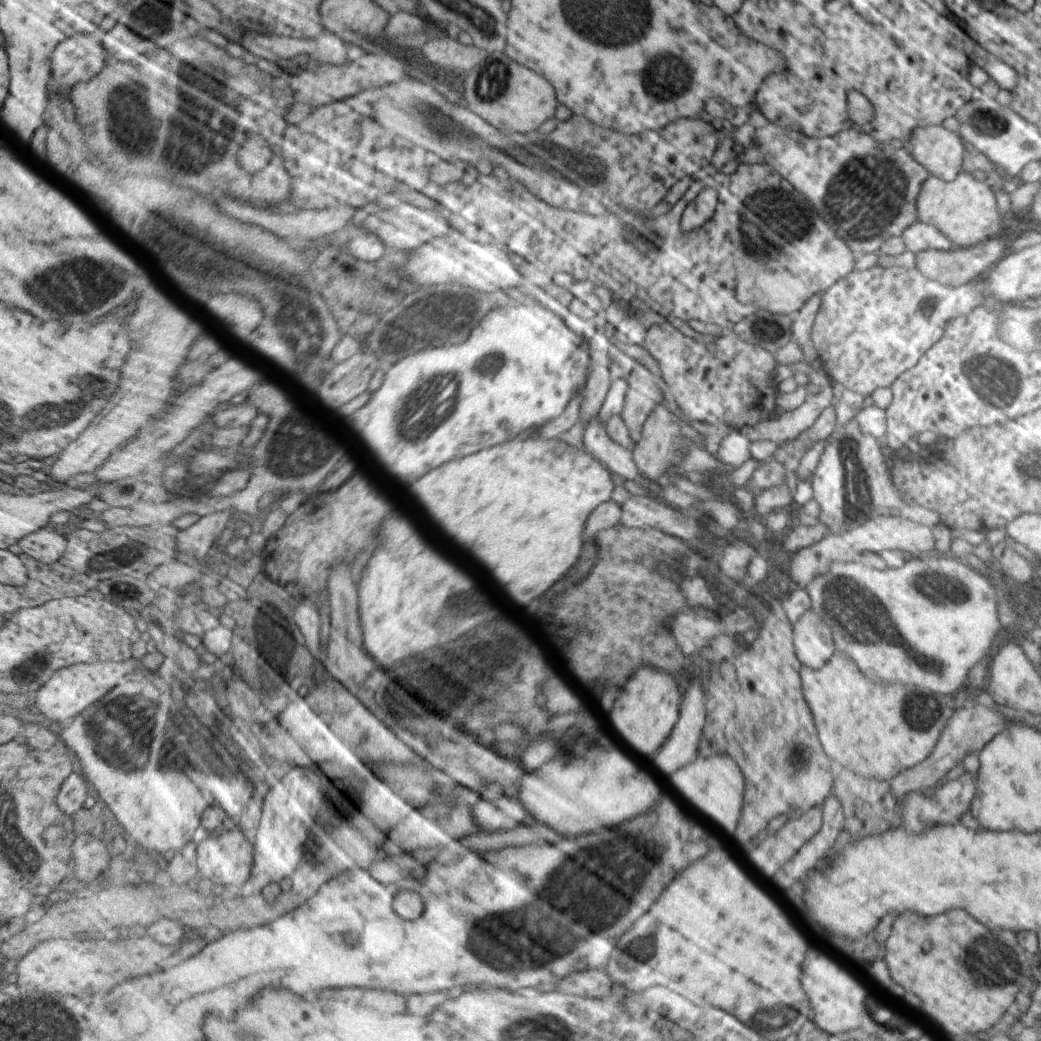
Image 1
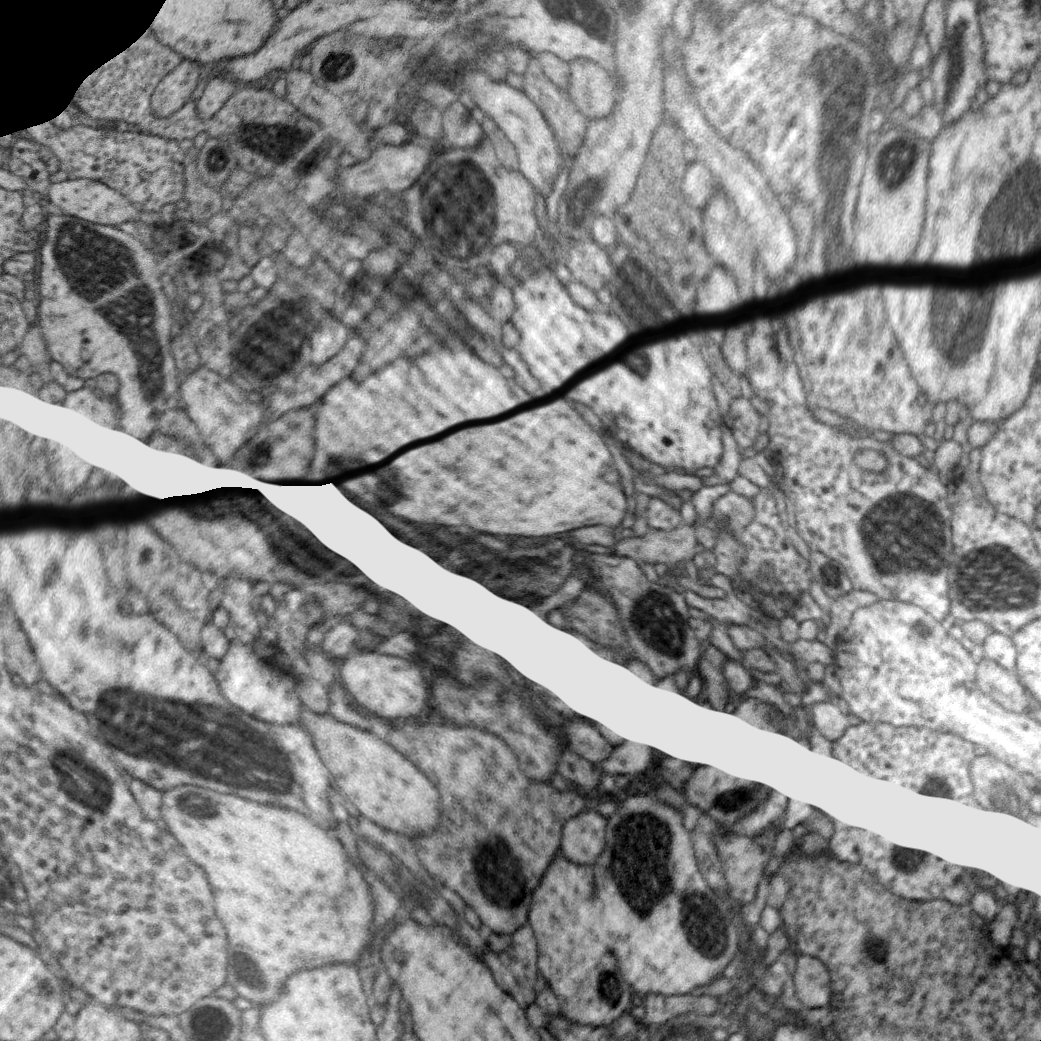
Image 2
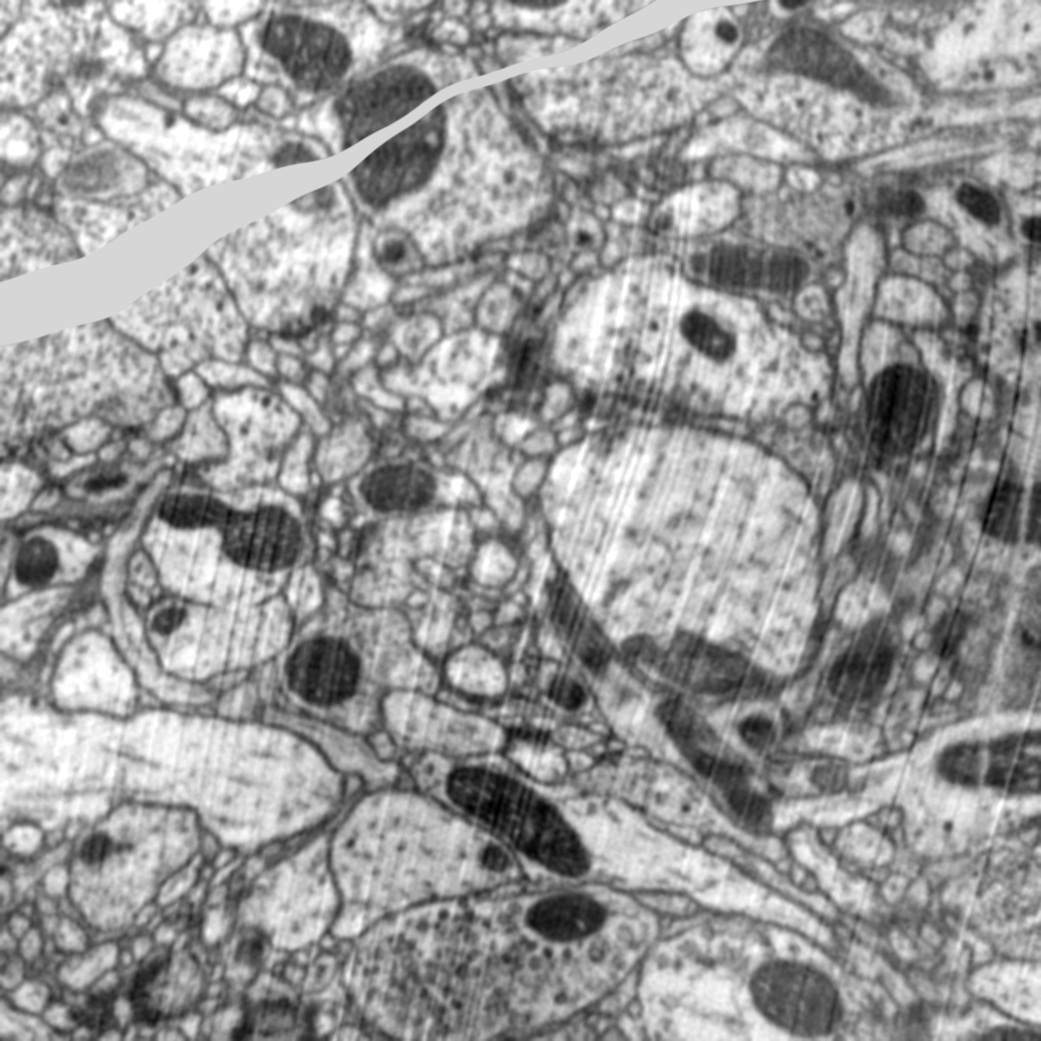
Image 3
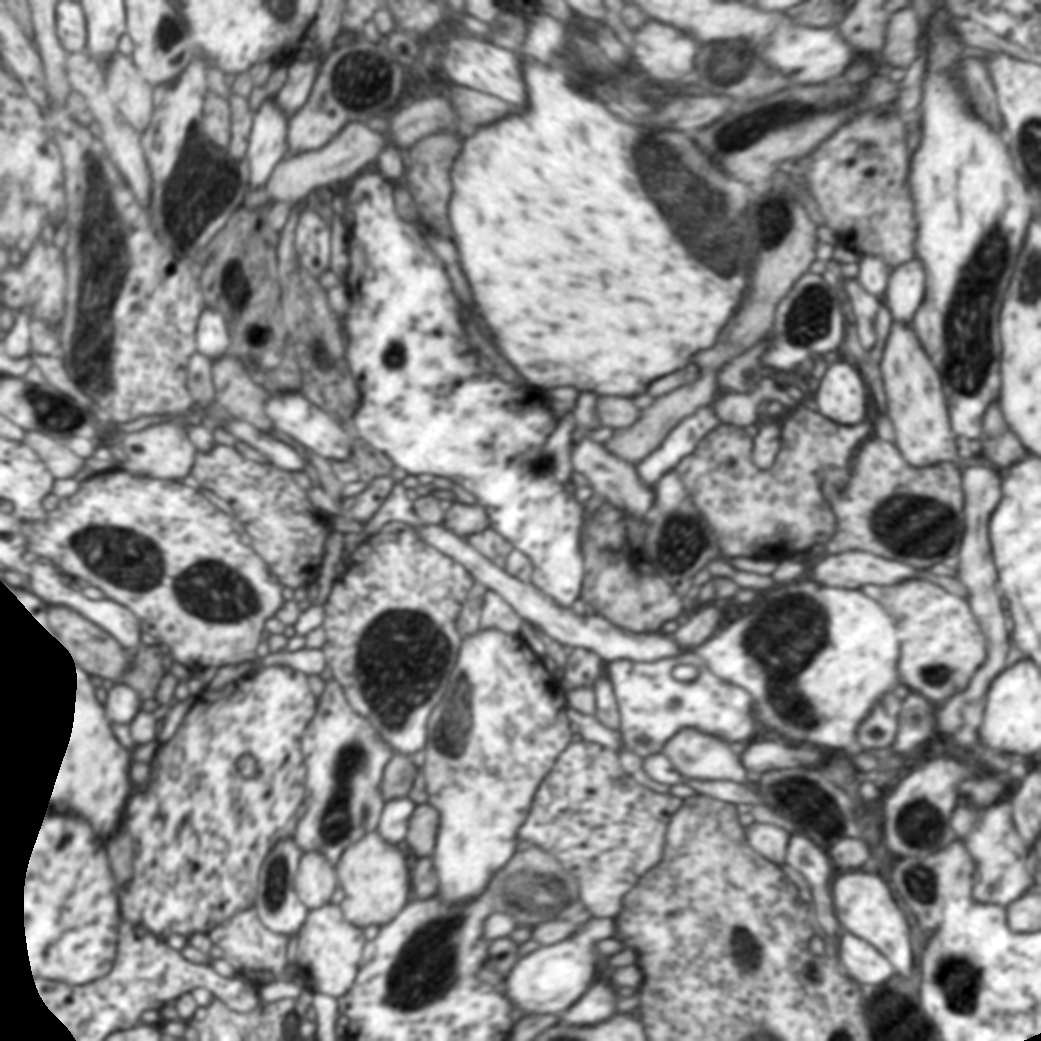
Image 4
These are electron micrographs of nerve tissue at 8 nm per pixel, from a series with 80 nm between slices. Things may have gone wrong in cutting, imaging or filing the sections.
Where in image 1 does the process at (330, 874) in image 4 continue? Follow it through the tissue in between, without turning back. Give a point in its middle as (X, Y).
(938, 151)

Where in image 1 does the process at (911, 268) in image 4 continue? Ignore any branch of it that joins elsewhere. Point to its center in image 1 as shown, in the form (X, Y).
(592, 784)

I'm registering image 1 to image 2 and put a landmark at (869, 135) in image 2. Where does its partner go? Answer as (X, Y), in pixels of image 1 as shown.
(458, 99)

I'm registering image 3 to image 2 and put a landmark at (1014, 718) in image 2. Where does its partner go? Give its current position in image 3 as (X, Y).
(167, 119)

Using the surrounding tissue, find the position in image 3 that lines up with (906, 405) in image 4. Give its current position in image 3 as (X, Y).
(456, 727)

